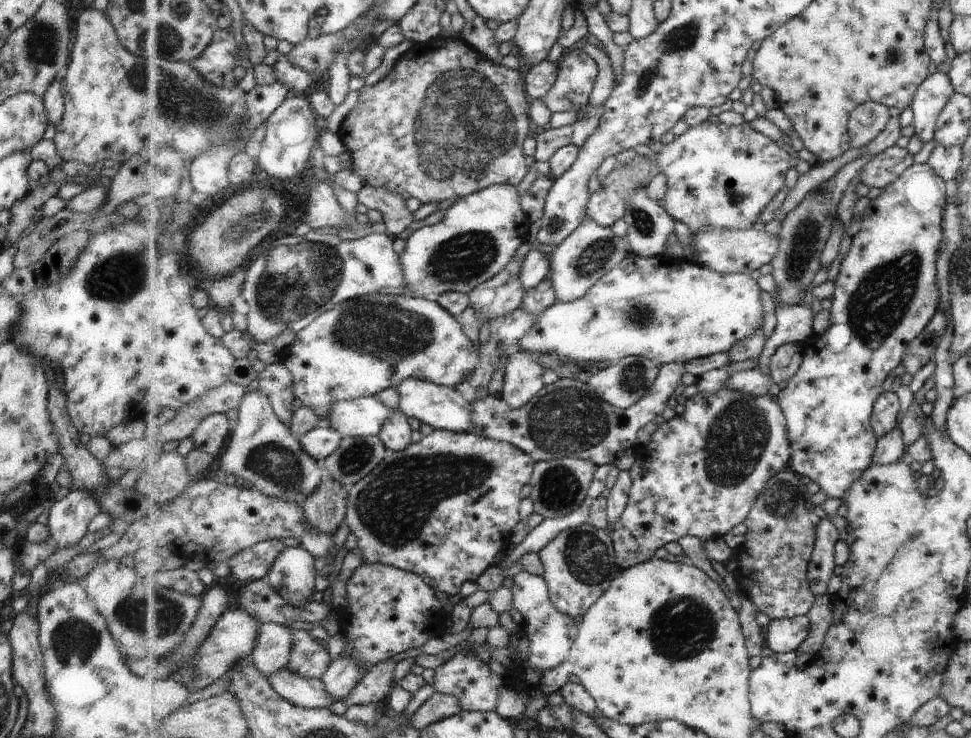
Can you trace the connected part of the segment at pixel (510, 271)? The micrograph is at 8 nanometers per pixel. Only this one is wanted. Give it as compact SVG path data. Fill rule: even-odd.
M535 243L521 246L506 270L471 292L470 306L481 320L497 320L522 307L527 290L523 288L519 274L521 274L523 260L534 246Z

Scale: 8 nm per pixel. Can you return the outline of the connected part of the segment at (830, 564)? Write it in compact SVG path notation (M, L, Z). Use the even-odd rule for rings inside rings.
M829 518L821 520L816 527L816 549L812 564L809 565L808 576L813 594L820 600L824 599L823 594L827 594L827 584L835 572L833 568L836 565L836 544L840 541L840 530Z

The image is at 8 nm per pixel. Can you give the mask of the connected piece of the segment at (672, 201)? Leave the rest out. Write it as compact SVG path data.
M719 121L715 124L703 122L694 128L689 127L682 136L675 137L673 142L655 154L656 166L667 178L668 192L663 200L663 208L695 234L709 228L751 229L759 219L765 220L765 208L785 188L785 174L791 168L791 159L781 146L757 132L749 122L739 126L726 126Z

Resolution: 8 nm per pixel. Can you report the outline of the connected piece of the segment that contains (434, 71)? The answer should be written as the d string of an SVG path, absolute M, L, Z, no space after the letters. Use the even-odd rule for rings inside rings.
M461 36L437 37L425 44L410 44L410 50L384 80L360 90L357 104L343 119L336 136L351 155L352 172L365 180L366 187L389 188L405 200L413 197L421 204L439 204L493 185L517 186L525 178L523 142L531 130L530 103L521 72L491 62Z

